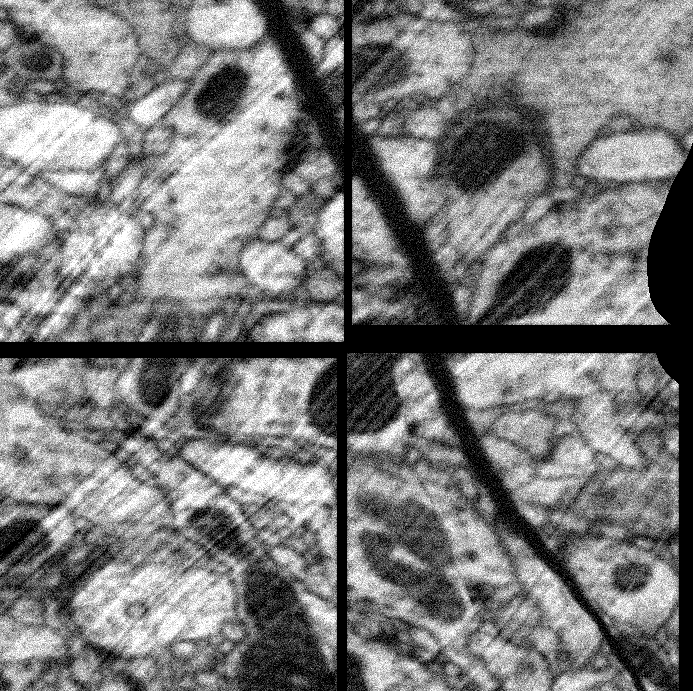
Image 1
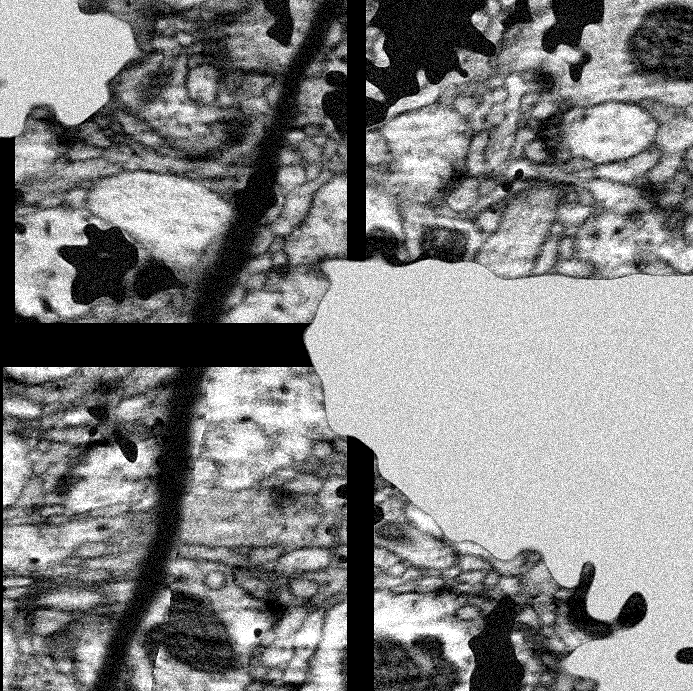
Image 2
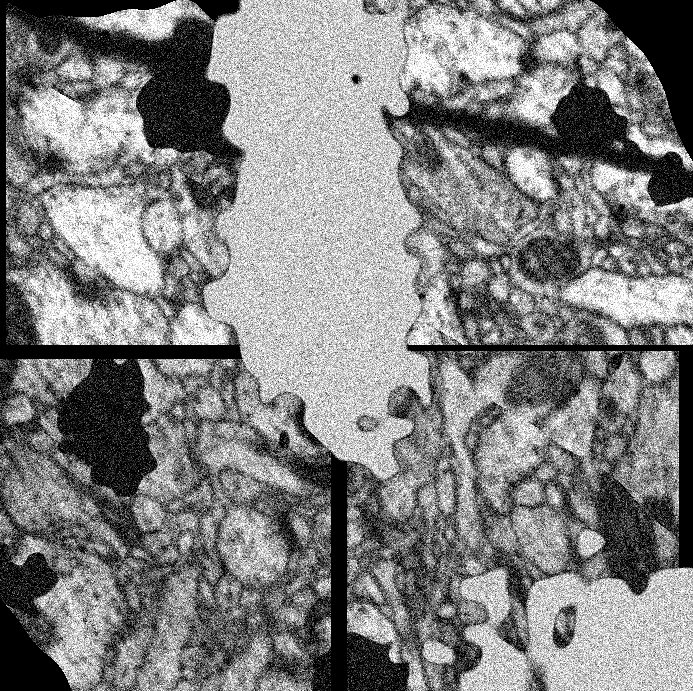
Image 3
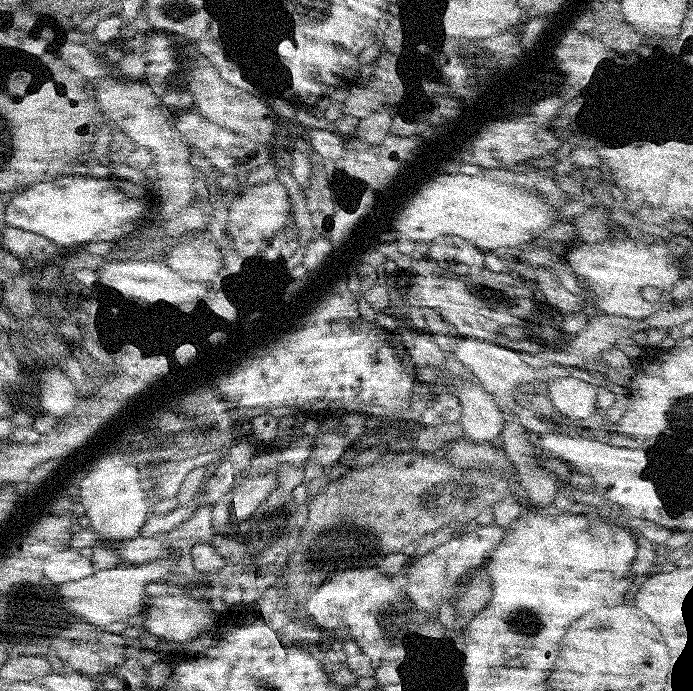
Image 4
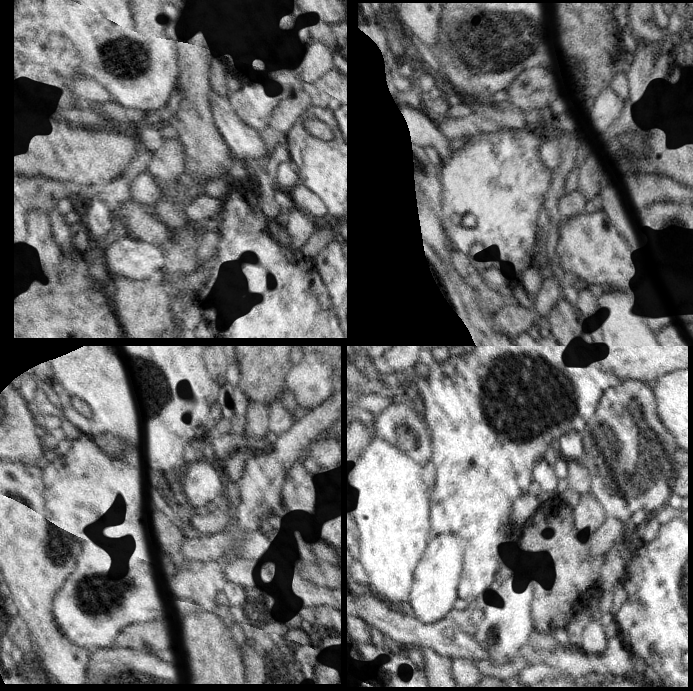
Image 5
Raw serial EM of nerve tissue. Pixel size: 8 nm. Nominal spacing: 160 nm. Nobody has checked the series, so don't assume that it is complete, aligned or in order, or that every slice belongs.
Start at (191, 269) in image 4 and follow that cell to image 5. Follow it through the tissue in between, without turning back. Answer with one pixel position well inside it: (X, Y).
(252, 105)

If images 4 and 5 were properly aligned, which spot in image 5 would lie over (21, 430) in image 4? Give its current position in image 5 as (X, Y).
(207, 319)

